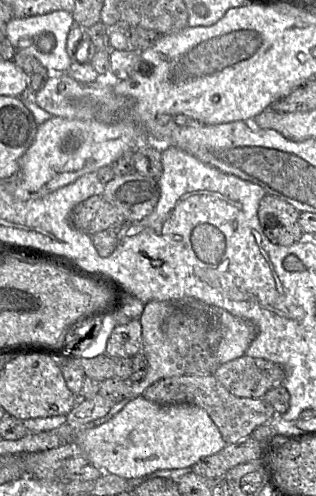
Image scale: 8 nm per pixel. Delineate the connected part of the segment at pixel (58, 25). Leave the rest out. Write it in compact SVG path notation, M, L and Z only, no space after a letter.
M62 10L27 18L12 17L6 25L6 37L16 52L34 56L50 73L67 73L72 61L66 43L74 25L72 13Z

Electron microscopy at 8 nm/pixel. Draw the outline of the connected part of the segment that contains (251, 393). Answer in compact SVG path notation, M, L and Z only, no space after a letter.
M246 354L220 364L213 375L231 394L242 398L263 398L270 389L282 386L285 379L280 365Z

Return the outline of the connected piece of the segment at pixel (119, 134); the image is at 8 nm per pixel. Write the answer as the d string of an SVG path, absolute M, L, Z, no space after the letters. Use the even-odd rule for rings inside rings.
M52 116L51 119L38 126L33 143L20 160L19 171L14 175L13 195L20 200L43 197L73 183L85 174L96 172L103 166L111 165L125 152L135 151L143 144L147 144L145 134L132 121L103 123L96 120L77 120Z

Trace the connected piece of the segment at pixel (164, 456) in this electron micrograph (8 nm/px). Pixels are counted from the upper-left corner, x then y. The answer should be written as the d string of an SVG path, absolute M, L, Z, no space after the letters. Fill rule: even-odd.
M138 396L132 399L108 422L80 431L71 442L79 445L86 454L89 464L103 472L125 479L139 478L157 470L192 467L200 459L218 454L227 445L207 412L193 404L159 405Z

